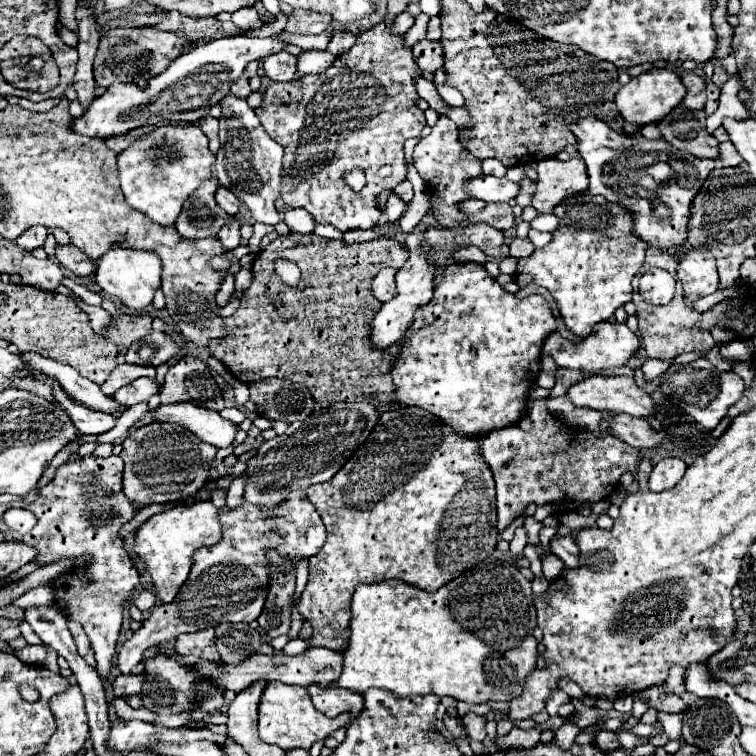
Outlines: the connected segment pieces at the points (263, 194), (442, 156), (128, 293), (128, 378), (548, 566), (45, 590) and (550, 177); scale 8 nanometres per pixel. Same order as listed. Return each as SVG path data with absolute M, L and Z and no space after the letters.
M228 94L220 100L220 150L216 154L216 178L218 182L232 190L250 210L252 218L262 224L278 224L278 210L274 206L282 190L282 158L284 148L274 142L260 126L258 116L246 104L246 100Z
M440 116L438 124L431 129L430 134L426 138L420 138L420 142L416 144L414 148L414 154L412 154L412 164L416 166L416 170L420 172L420 176L424 178L426 186L428 188L436 188L442 196L442 202L440 204L434 204L432 206L432 212L434 216L438 218L438 222L446 224L448 228L456 226L462 222L464 214L456 208L458 202L466 200L468 196L464 194L462 190L462 182L464 178L472 178L476 174L482 174L482 168L480 168L480 160L470 152L466 150L460 140L458 140L458 126L446 118L446 116Z
M120 244L120 246L108 248L108 252L100 256L96 264L98 264L98 270L94 274L94 280L108 296L120 300L132 310L144 310L152 302L154 292L160 286L160 274L162 274L160 258L156 256L156 252L126 248Z
M120 364L112 370L108 380L102 384L104 394L112 396L118 388L130 384L132 380L146 376L146 378L156 378L156 368L154 366L132 366L132 364Z
M554 554L542 556L542 570L544 570L544 578L548 582L554 582L560 576L562 568L564 568L564 562L560 562L560 558L556 558Z
M38 586L38 588L32 588L30 592L22 594L20 598L12 600L14 606L20 606L20 608L32 608L34 604L36 606L52 606L54 604L54 590L50 586Z
M542 158L536 162L536 170L538 170L538 182L536 182L532 206L538 212L550 212L552 206L560 204L560 200L564 200L568 194L578 194L578 192L588 190L588 174L586 174L586 166L580 158L568 160L568 162L562 162L558 158Z

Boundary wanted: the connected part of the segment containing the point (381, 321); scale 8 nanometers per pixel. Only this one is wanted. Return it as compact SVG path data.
M408 236L406 246L410 250L410 258L396 272L396 294L392 300L388 300L380 306L380 310L374 314L374 320L370 326L370 342L372 342L372 348L376 348L376 350L386 350L394 342L398 342L404 336L404 332L410 328L416 306L422 306L422 304L430 302L430 298L432 298L434 262L426 254L422 254L420 236Z

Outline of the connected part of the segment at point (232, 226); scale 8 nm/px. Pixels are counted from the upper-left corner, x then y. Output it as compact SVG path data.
M230 222L228 226L224 226L224 230L220 230L218 234L224 250L232 250L240 244L240 222Z

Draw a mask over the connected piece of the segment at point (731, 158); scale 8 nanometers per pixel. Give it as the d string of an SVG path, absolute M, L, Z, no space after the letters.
M722 142L720 144L720 156L716 160L718 160L720 166L738 166L742 162L742 158L736 152L736 148L734 148L732 142Z

